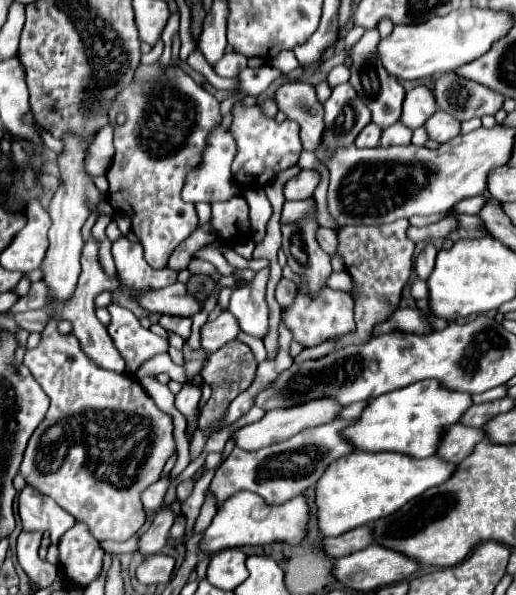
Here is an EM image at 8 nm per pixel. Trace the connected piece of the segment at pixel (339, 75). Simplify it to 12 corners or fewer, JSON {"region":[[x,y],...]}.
{"region":[[344,64],[328,74],[330,86],[348,82],[350,70]]}

